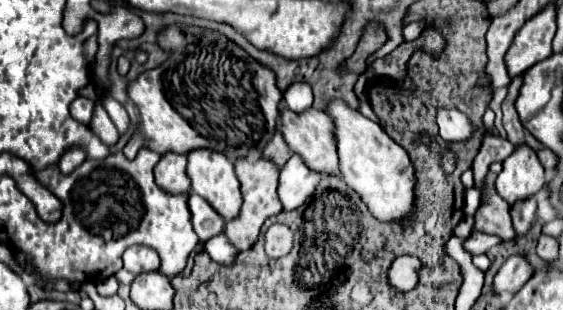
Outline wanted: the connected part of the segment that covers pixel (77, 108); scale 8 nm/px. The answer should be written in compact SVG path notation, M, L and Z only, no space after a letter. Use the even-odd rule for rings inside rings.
M78 98L78 100L72 102L70 112L72 112L72 116L74 116L78 122L90 124L92 114L94 114L94 106L96 106L96 100L90 100L90 98Z

